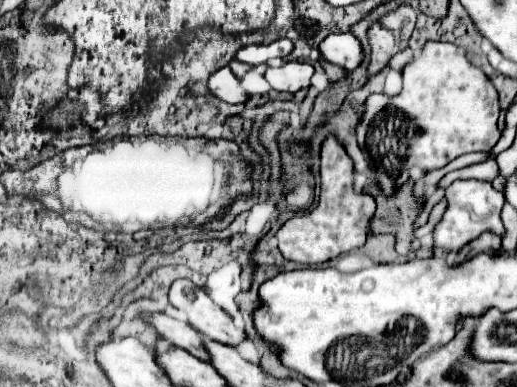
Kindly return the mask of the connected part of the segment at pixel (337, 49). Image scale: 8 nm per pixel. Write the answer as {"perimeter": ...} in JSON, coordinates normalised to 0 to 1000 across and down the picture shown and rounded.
{"perimeter":[[[646,85],[619,111],[619,132],[631,158],[658,168],[673,183],[700,163],[700,116],[681,85]]]}

